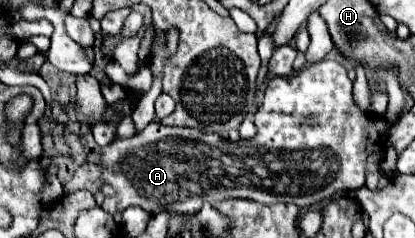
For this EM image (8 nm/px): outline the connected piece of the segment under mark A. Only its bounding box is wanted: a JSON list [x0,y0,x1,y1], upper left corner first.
[100,59,384,215]

